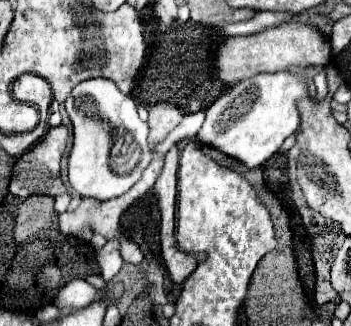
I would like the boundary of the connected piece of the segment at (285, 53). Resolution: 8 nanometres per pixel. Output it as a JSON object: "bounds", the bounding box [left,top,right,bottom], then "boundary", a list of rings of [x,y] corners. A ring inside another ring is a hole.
{"bounds":[218,23,328,83],"boundary":[[[282,23],[272,29],[264,29],[248,37],[228,37],[218,51],[218,77],[226,83],[238,83],[256,73],[274,73],[290,67],[326,65],[328,61],[328,39],[316,25],[308,23]]]}

